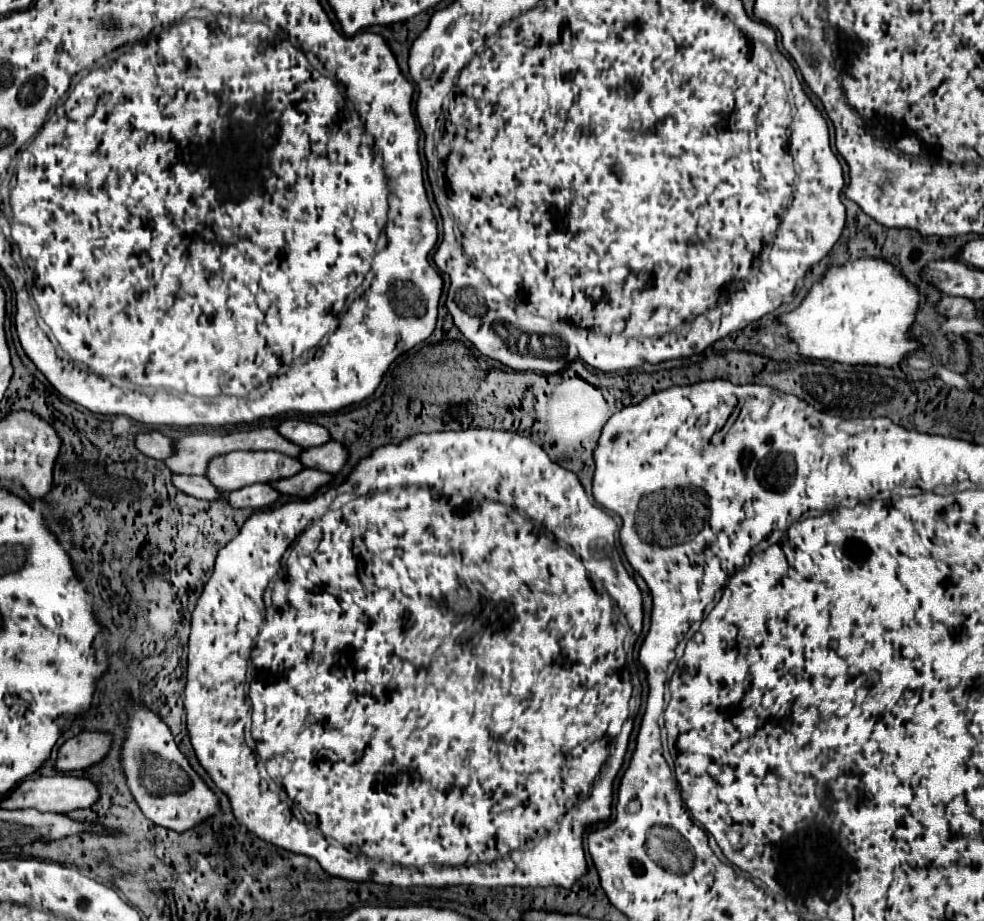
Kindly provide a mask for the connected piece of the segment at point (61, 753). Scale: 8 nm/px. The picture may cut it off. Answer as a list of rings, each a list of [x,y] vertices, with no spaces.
[[[81,732],[59,746],[55,770],[59,774],[83,770],[99,762],[107,754],[109,746],[111,746],[111,736],[99,732]]]

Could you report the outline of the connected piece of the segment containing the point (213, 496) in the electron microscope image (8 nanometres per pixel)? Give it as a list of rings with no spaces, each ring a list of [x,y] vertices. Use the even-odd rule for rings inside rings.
[[[173,474],[173,486],[183,490],[189,496],[203,498],[203,500],[217,500],[221,492],[203,476],[185,476],[185,474]]]

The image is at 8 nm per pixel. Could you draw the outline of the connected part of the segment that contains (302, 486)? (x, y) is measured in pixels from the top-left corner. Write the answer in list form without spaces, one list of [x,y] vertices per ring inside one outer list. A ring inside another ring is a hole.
[[[303,468],[299,474],[293,474],[291,478],[279,478],[275,482],[269,482],[269,486],[273,486],[281,494],[289,494],[289,496],[297,496],[297,498],[309,498],[315,494],[317,488],[329,484],[331,480],[333,480],[333,476],[327,472]]]

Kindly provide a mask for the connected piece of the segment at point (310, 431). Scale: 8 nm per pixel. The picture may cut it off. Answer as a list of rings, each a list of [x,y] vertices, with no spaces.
[[[285,420],[277,426],[277,432],[301,448],[321,446],[331,440],[329,432],[323,426],[305,420]]]

